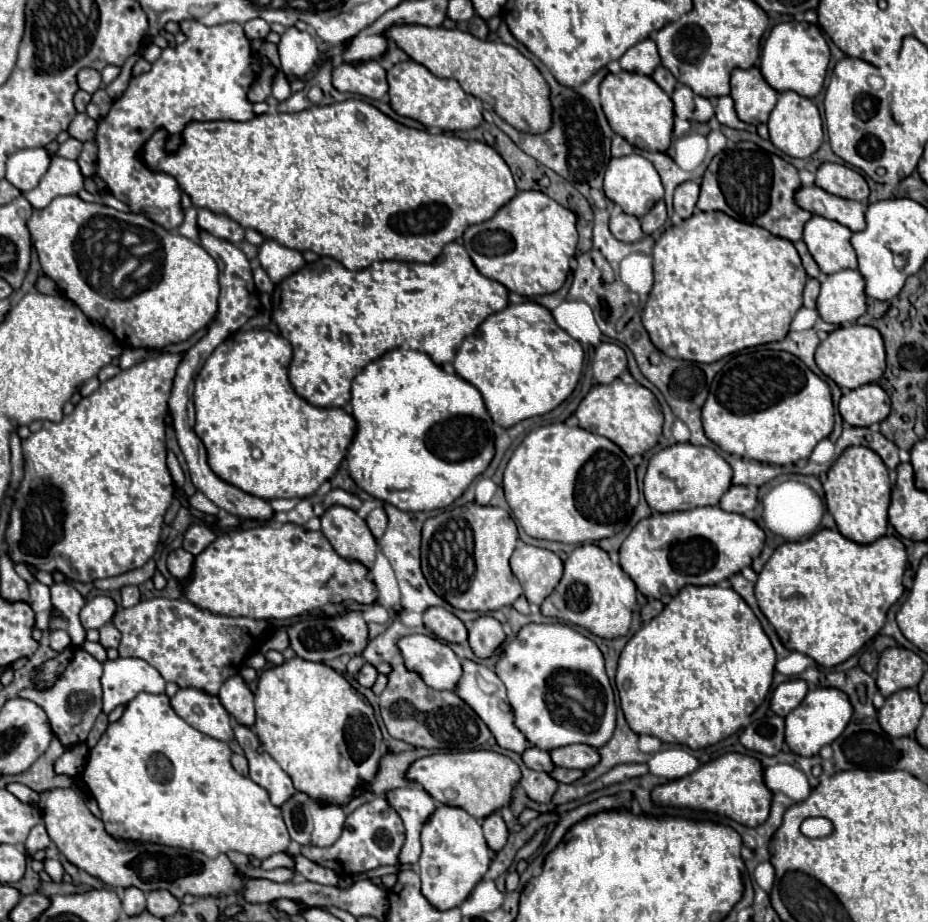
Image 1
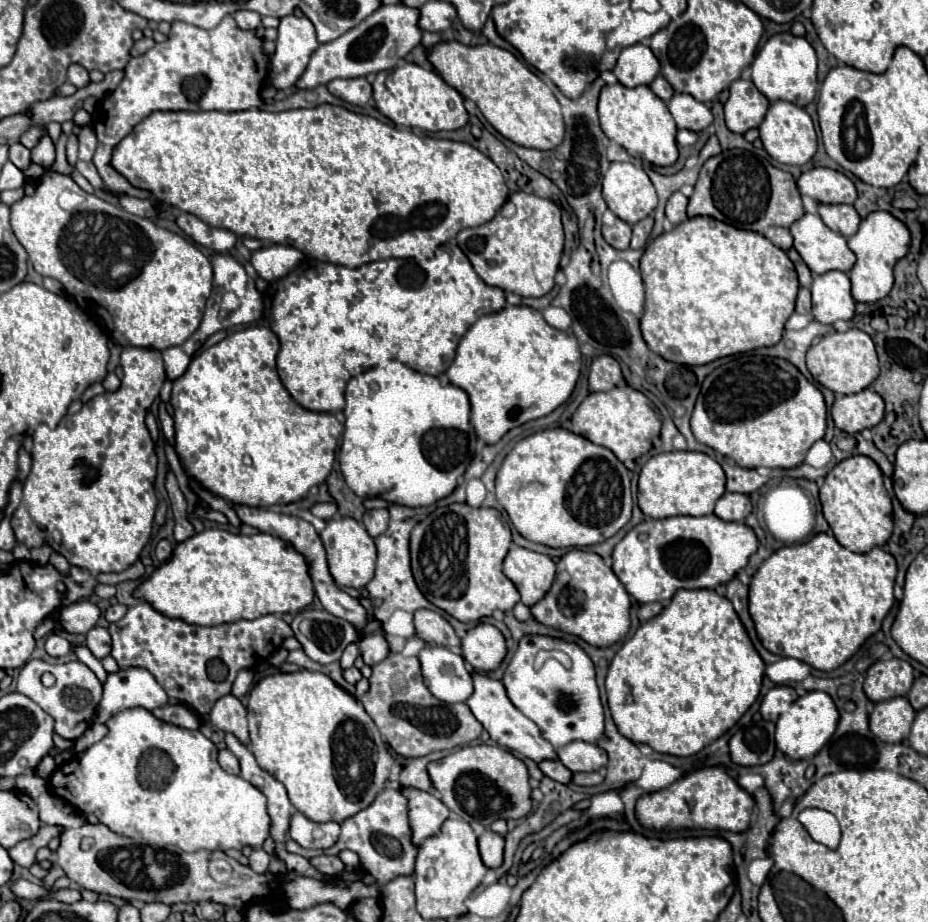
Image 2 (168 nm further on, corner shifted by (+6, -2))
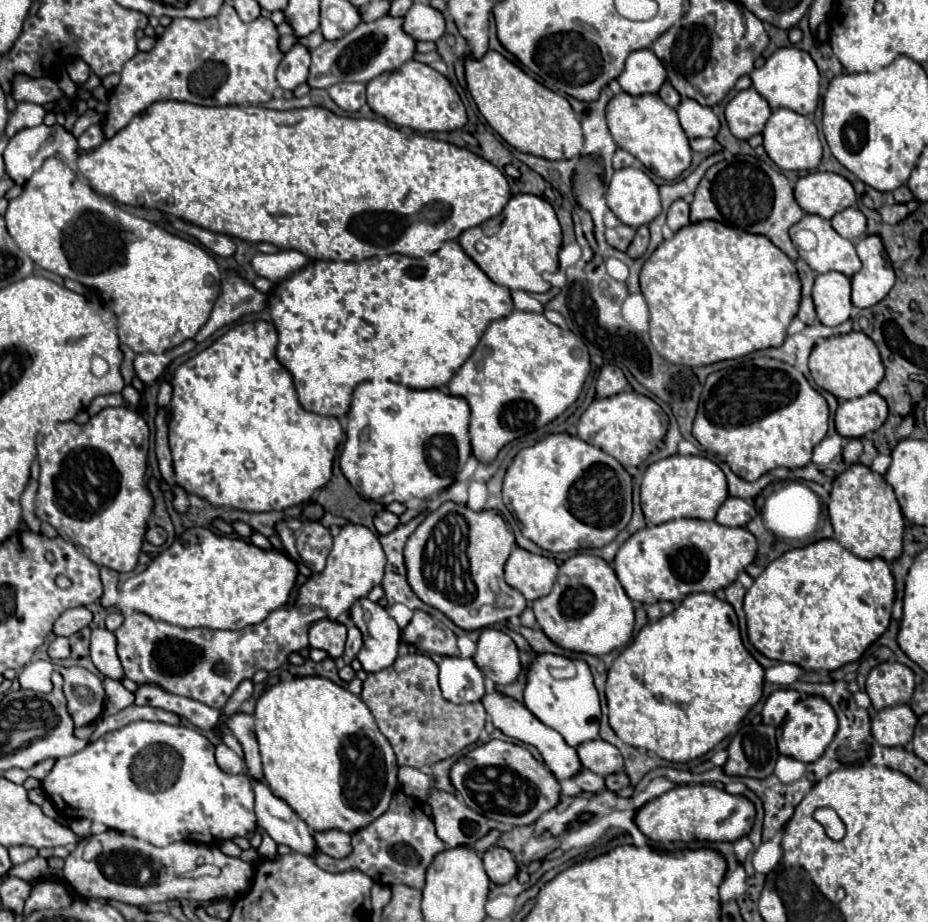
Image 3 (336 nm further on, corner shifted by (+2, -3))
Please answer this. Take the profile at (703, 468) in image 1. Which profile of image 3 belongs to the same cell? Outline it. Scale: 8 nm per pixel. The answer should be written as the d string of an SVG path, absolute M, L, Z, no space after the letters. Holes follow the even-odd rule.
M669 456L653 462L641 482L641 509L651 524L663 524L675 518L713 520L727 498L727 480L717 464L703 456Z

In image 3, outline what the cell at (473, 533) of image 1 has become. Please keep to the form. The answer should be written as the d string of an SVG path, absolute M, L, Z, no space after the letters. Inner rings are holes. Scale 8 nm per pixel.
M445 502L435 512L431 512L411 534L405 548L405 568L407 582L411 590L429 606L443 612L455 626L463 630L483 630L495 622L507 620L511 616L521 616L527 600L521 592L507 586L503 580L503 566L515 546L513 532L507 530L503 518L495 512L471 512L465 506Z

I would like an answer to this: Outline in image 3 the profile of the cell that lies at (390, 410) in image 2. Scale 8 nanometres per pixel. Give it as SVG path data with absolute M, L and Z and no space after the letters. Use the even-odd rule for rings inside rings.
M389 380L363 382L353 392L353 402L347 418L347 438L339 458L339 466L357 494L365 500L391 504L407 502L409 498L429 498L431 494L449 488L471 456L467 430L469 404L465 398L449 396L439 390L411 390Z

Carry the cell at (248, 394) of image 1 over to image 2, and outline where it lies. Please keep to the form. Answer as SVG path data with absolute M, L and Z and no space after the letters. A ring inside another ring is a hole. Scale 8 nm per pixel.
M249 327L249 329L241 329L237 333L227 335L221 343L205 349L201 355L197 355L191 361L191 367L187 369L187 373L179 379L173 381L173 393L171 393L171 405L173 405L173 419L175 419L175 449L181 457L183 469L187 471L187 475L195 477L199 481L201 487L205 487L207 491L221 495L223 499L237 503L237 505L249 505L249 507L269 507L269 505L285 505L291 501L299 501L303 499L311 487L323 483L327 479L327 475L331 473L333 461L335 461L335 449L339 443L339 437L343 433L341 423L337 421L337 417L333 413L317 413L317 411L309 411L305 407L301 407L299 403L295 403L291 399L291 395L287 393L287 389L283 387L279 375L277 375L277 353L279 353L279 339L277 335L267 329L267 327Z

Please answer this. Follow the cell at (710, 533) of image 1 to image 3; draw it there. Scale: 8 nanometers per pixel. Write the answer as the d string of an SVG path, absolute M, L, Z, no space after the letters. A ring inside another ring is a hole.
M671 520L659 526L645 526L635 532L617 552L613 560L615 574L627 592L627 596L641 604L655 604L661 600L681 602L687 594L693 592L717 592L719 588L729 586L737 580L737 574L745 570L757 554L755 536L747 528L723 528L721 524L707 520Z

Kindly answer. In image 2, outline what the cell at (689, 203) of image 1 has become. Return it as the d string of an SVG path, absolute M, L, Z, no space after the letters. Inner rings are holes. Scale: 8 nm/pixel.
M675 191L671 197L669 197L669 201L667 201L667 207L665 207L665 215L667 215L667 219L673 223L673 225L677 225L677 223L681 223L681 221L685 221L687 219L687 197L681 193L681 191Z

